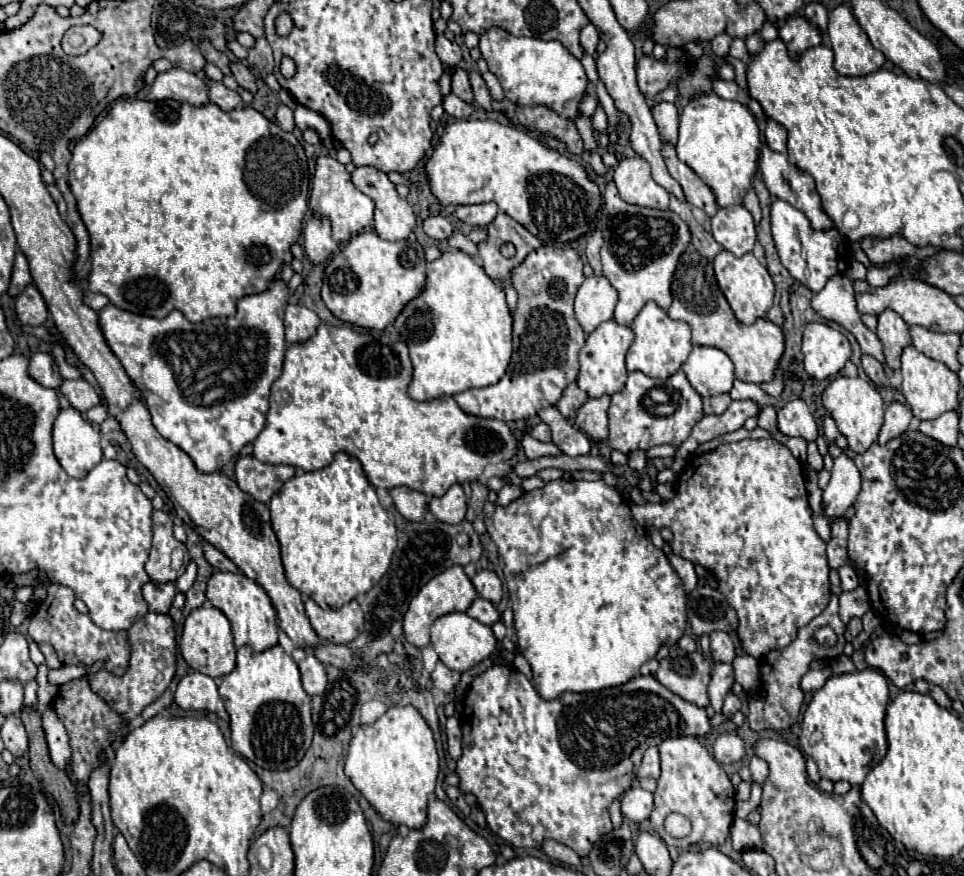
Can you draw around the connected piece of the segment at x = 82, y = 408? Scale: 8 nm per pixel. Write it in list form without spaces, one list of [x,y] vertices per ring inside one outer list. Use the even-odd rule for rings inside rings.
[[[80,378],[80,380],[64,380],[62,386],[60,386],[60,392],[68,398],[72,408],[76,408],[82,414],[100,402],[96,390],[84,378]]]

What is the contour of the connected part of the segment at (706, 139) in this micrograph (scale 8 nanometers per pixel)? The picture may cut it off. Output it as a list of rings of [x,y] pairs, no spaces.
[[[700,94],[682,110],[676,152],[712,188],[720,208],[742,204],[758,168],[760,130],[756,118],[740,102],[724,100],[716,94]]]

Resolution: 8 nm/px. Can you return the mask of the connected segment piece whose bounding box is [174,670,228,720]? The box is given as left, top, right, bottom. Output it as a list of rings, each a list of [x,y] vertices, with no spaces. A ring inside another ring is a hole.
[[[190,670],[176,688],[174,694],[174,702],[182,708],[182,710],[196,710],[196,708],[220,708],[218,716],[228,720],[228,714],[224,710],[222,698],[218,694],[218,686],[214,682],[214,678]]]

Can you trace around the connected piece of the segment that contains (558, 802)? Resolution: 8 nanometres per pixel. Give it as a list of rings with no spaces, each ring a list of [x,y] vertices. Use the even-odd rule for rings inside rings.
[[[494,664],[490,666],[486,672],[482,672],[480,676],[476,676],[466,692],[466,700],[464,700],[464,708],[466,712],[462,714],[462,756],[458,760],[458,776],[460,776],[460,790],[462,792],[470,792],[478,798],[478,804],[482,808],[482,812],[486,814],[488,826],[492,828],[494,834],[498,834],[500,838],[504,838],[508,844],[518,846],[518,848],[540,848],[542,838],[554,838],[566,846],[570,846],[580,858],[584,858],[590,852],[590,846],[594,842],[598,842],[598,838],[602,838],[602,834],[608,834],[612,830],[612,822],[608,816],[608,808],[612,804],[614,798],[618,798],[628,786],[630,786],[630,776],[634,776],[636,766],[642,760],[642,754],[646,752],[648,746],[656,746],[666,738],[672,736],[704,736],[710,732],[710,722],[706,716],[706,708],[700,708],[692,702],[682,700],[678,694],[670,692],[666,686],[662,686],[654,676],[636,676],[626,684],[614,686],[614,688],[606,688],[606,690],[598,690],[598,692],[584,692],[584,694],[574,694],[574,692],[566,692],[554,700],[544,700],[538,696],[536,688],[532,686],[532,682],[518,672],[512,664]],[[622,778],[626,784],[606,784],[606,782],[614,782]]]

